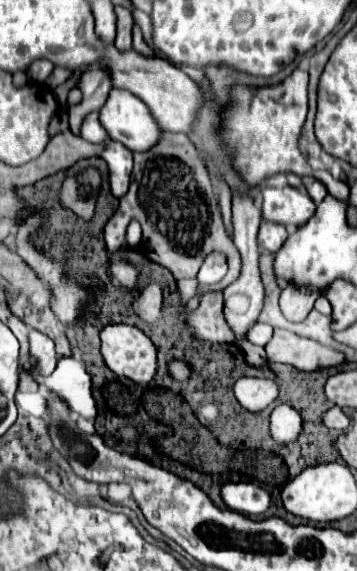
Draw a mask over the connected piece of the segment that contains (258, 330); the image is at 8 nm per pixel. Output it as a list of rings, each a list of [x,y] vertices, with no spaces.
[[[258,322],[258,324],[252,326],[252,330],[248,332],[246,338],[248,338],[252,344],[256,344],[256,346],[266,346],[268,340],[272,338],[272,326]]]

